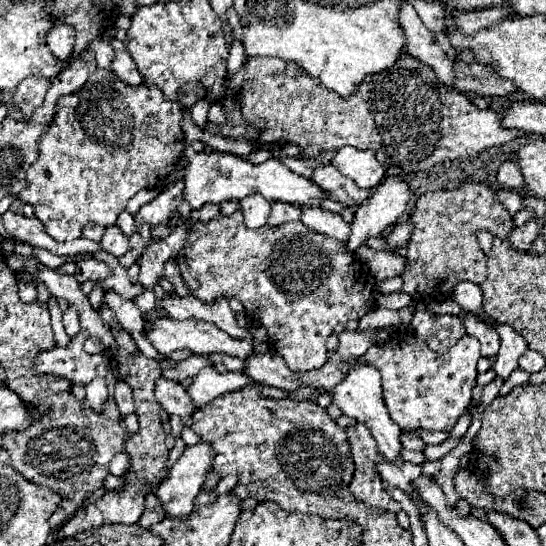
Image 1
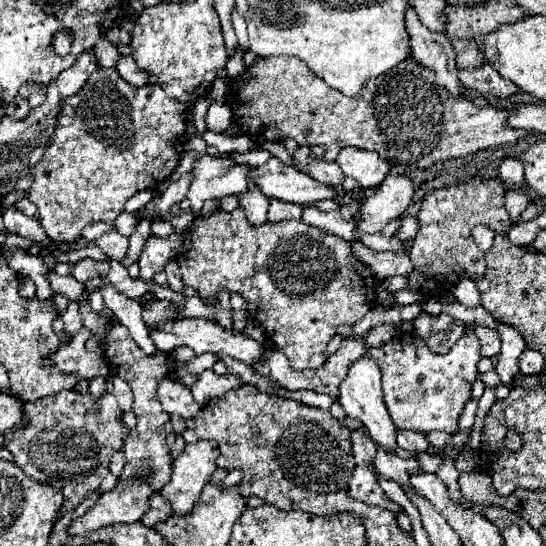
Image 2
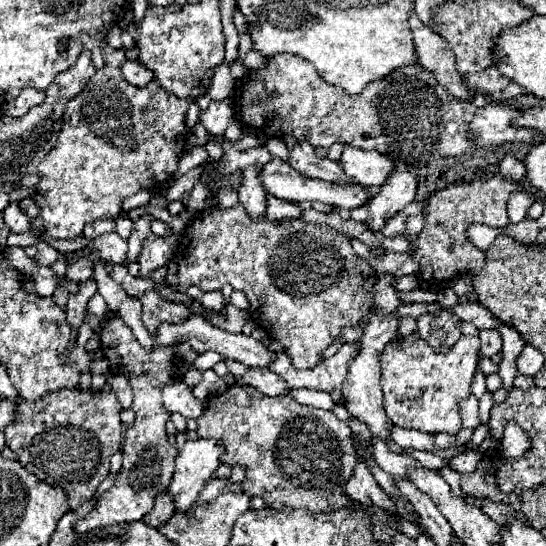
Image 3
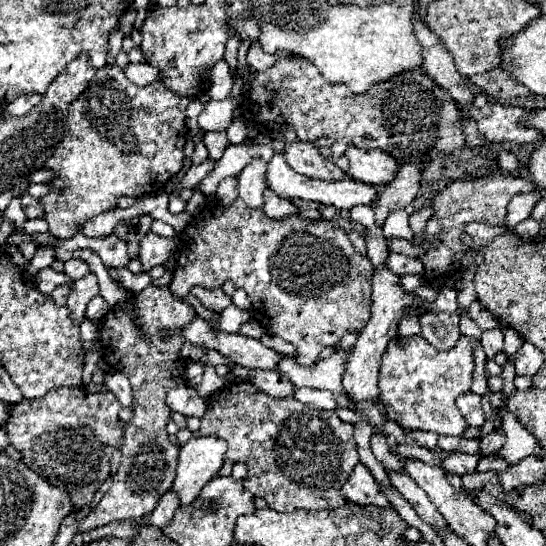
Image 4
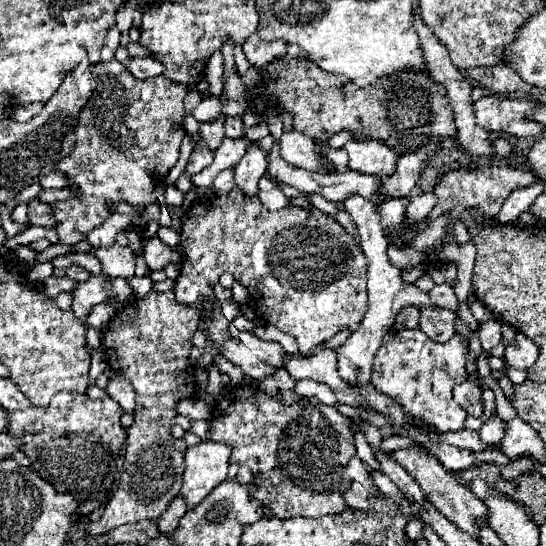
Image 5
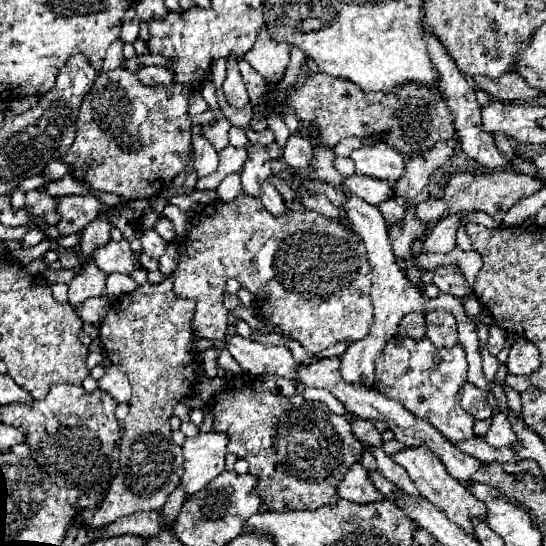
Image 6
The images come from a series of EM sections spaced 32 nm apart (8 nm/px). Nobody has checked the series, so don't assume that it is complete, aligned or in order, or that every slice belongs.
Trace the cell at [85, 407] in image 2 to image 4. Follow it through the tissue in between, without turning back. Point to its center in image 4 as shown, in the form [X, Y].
[68, 438]

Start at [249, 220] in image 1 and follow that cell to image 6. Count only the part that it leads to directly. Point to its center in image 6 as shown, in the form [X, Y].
[258, 168]

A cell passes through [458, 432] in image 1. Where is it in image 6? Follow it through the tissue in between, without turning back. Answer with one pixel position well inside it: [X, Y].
[473, 400]

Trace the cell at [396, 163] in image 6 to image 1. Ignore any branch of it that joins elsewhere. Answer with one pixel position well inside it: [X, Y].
[362, 166]

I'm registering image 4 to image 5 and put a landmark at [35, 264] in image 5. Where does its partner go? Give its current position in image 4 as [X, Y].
[31, 257]

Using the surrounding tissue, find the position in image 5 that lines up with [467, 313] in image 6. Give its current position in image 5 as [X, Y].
[463, 306]

